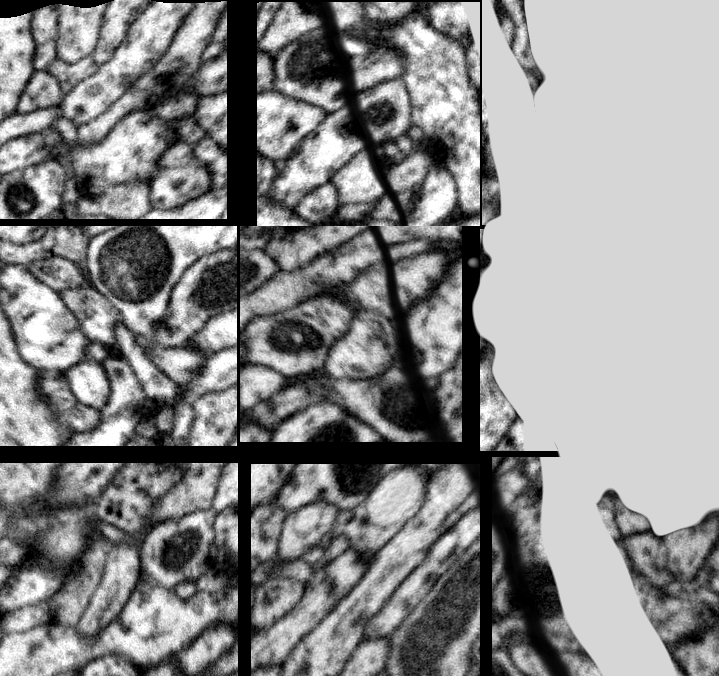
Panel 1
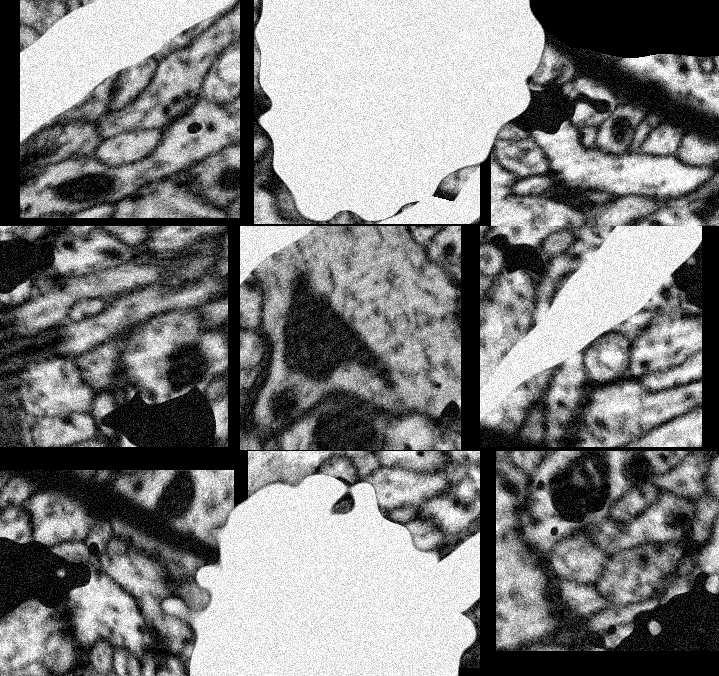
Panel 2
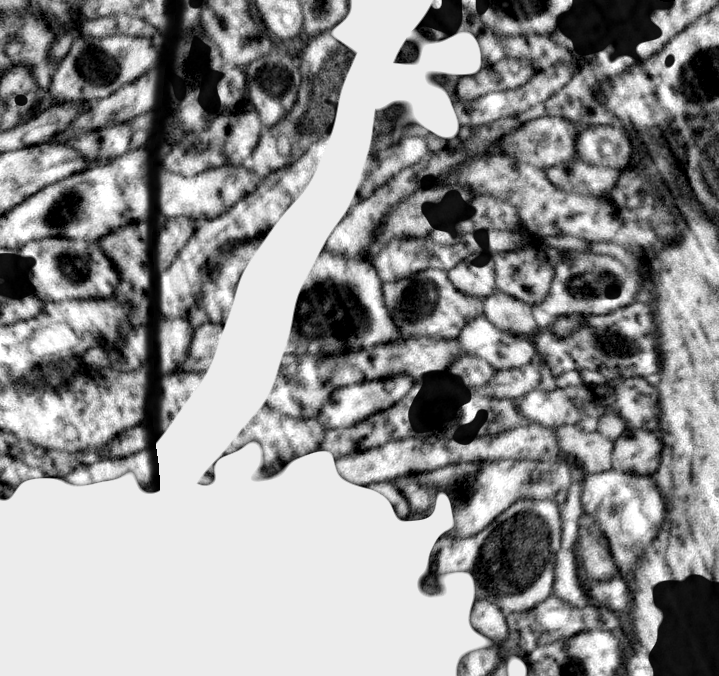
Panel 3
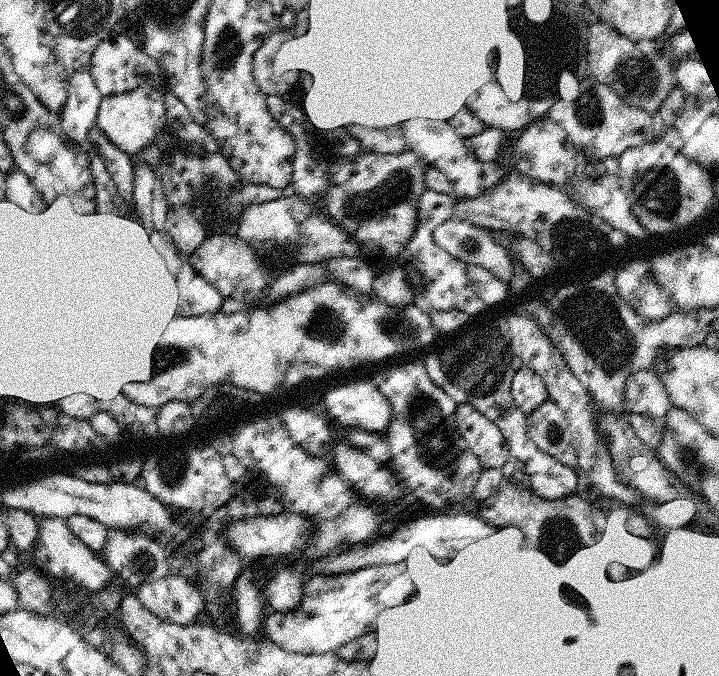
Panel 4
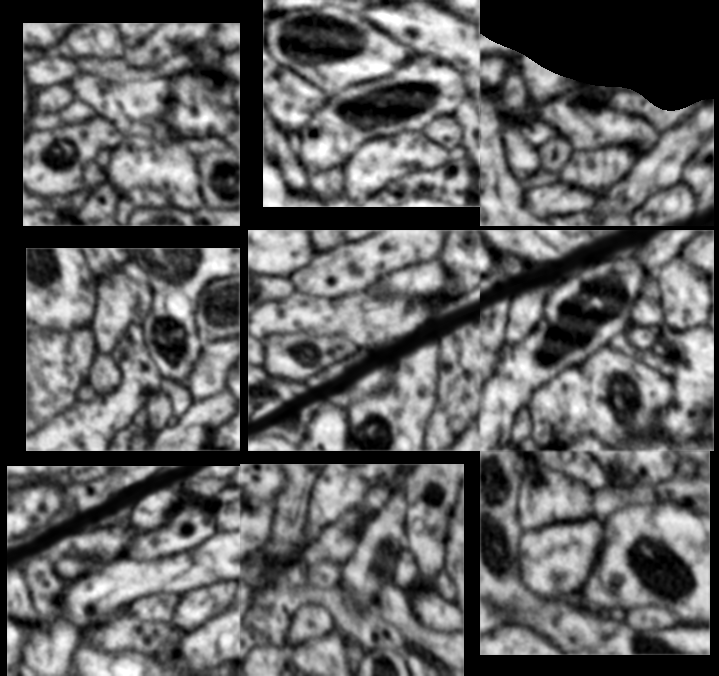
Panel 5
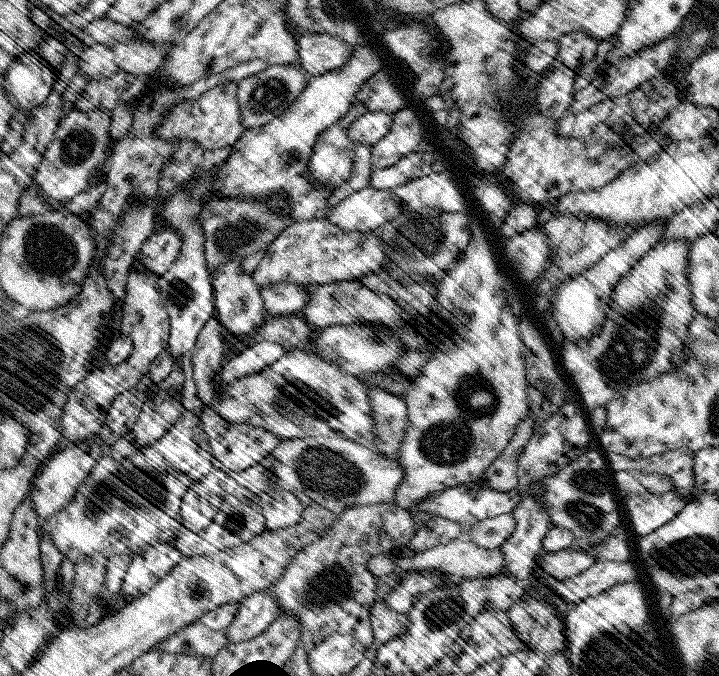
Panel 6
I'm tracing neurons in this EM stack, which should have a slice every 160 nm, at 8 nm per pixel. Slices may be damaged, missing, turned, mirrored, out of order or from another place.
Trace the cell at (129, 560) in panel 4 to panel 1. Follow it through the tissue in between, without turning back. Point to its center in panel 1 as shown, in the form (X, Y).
(185, 184)

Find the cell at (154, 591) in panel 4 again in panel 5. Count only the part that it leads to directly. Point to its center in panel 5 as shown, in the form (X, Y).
(174, 172)

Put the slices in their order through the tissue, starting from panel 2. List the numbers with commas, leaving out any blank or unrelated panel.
2, 3, 1, 5, 6, 4

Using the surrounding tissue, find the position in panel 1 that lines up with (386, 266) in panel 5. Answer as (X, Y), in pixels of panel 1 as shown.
(350, 244)

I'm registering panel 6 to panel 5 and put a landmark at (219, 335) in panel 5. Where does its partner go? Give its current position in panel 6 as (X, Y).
(231, 270)

